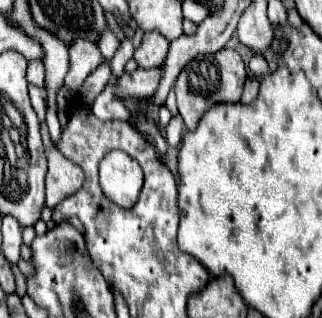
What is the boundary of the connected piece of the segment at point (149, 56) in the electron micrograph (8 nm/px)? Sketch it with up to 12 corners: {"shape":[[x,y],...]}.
{"shape":[[159,31],[143,35],[135,59],[143,69],[159,67],[169,41]]}

